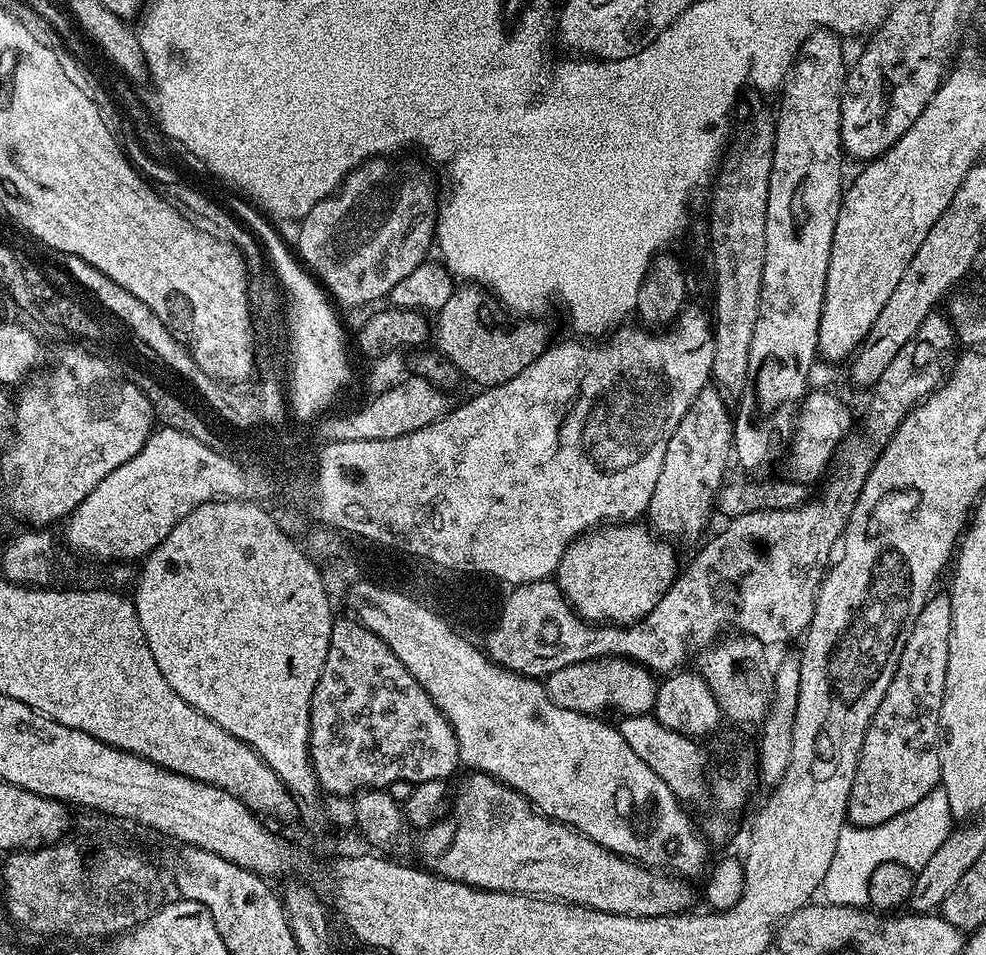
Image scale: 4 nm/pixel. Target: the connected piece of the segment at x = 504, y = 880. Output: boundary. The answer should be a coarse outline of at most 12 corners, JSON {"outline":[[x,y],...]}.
{"outline":[[475,770],[423,867],[623,916],[687,913],[687,879],[614,854]]}

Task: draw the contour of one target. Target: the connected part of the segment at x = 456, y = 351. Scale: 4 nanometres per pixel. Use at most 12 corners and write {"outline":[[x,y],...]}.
{"outline":[[462,283],[434,320],[434,344],[481,389],[510,382],[548,346],[508,331],[487,290]]}

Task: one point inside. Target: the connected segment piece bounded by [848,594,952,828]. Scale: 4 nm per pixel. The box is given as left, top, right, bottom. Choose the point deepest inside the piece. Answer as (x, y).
(900, 762)

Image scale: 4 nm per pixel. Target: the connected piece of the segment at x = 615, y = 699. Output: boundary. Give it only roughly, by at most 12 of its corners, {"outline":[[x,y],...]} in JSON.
{"outline":[[603,657],[544,685],[563,709],[625,716],[653,709],[658,682],[635,661]]}

